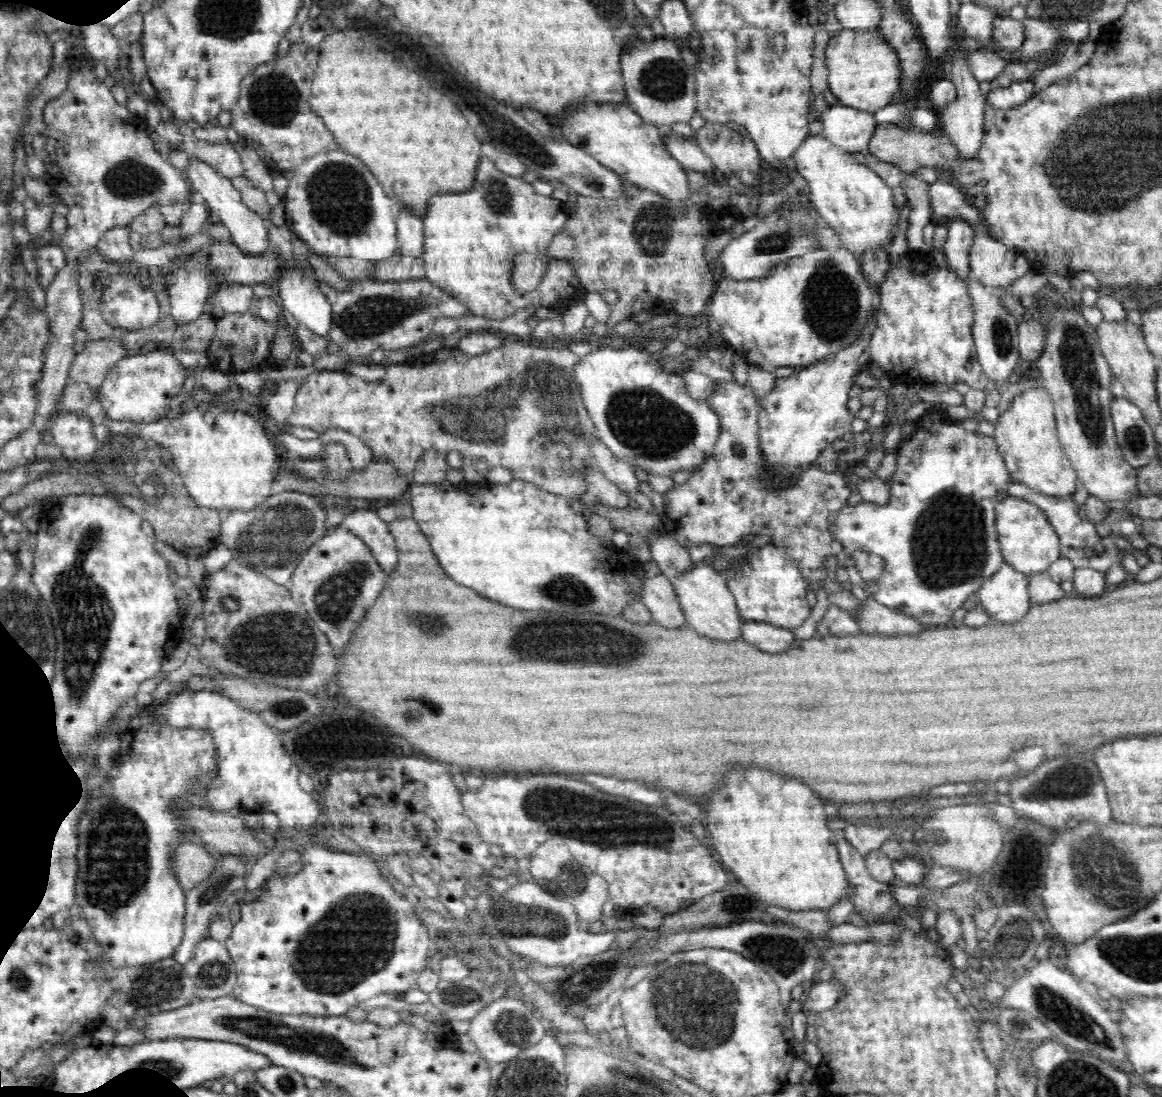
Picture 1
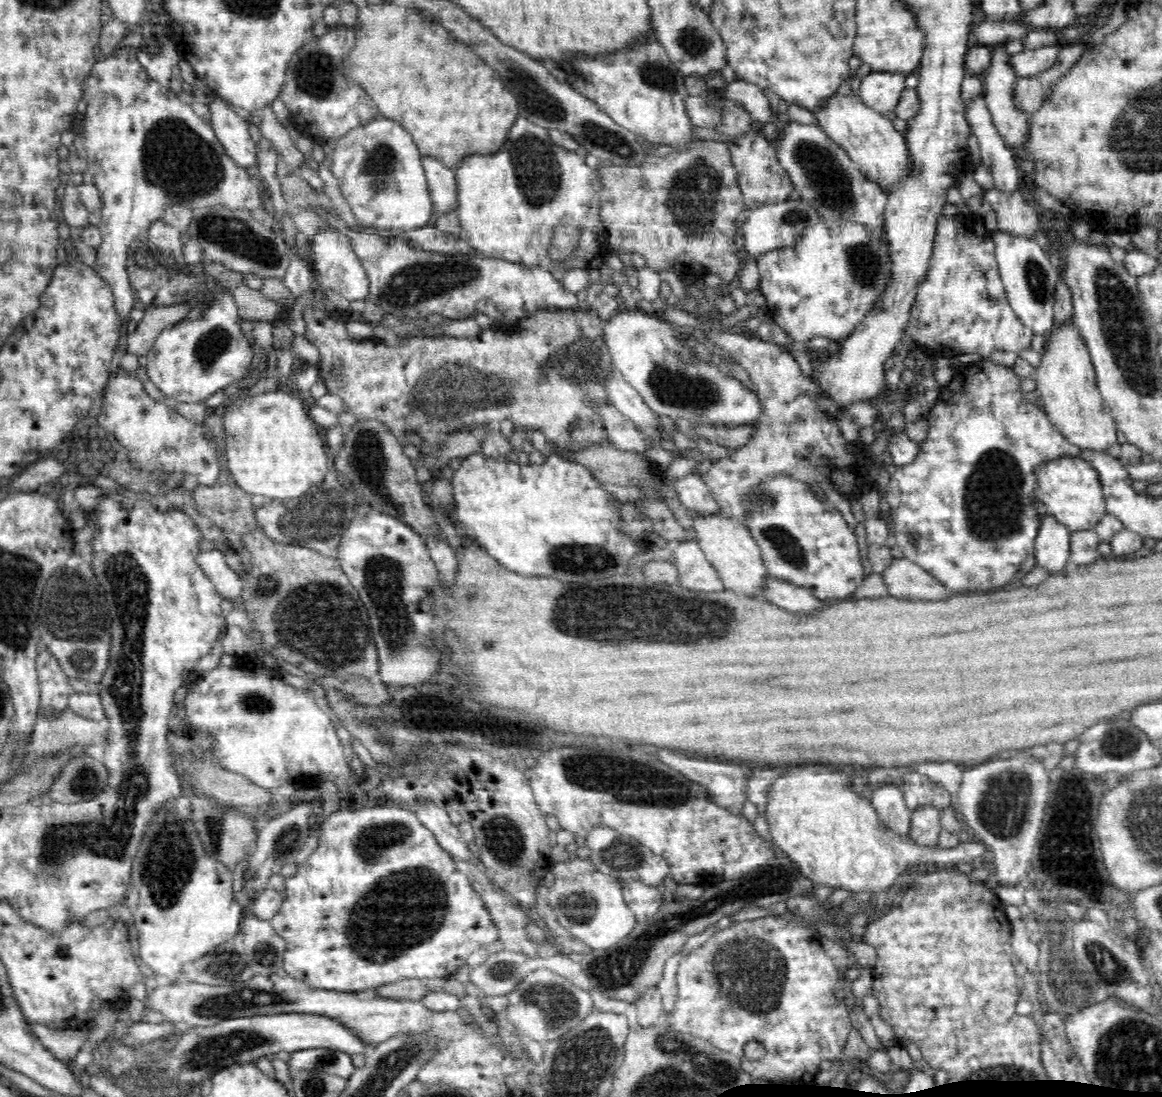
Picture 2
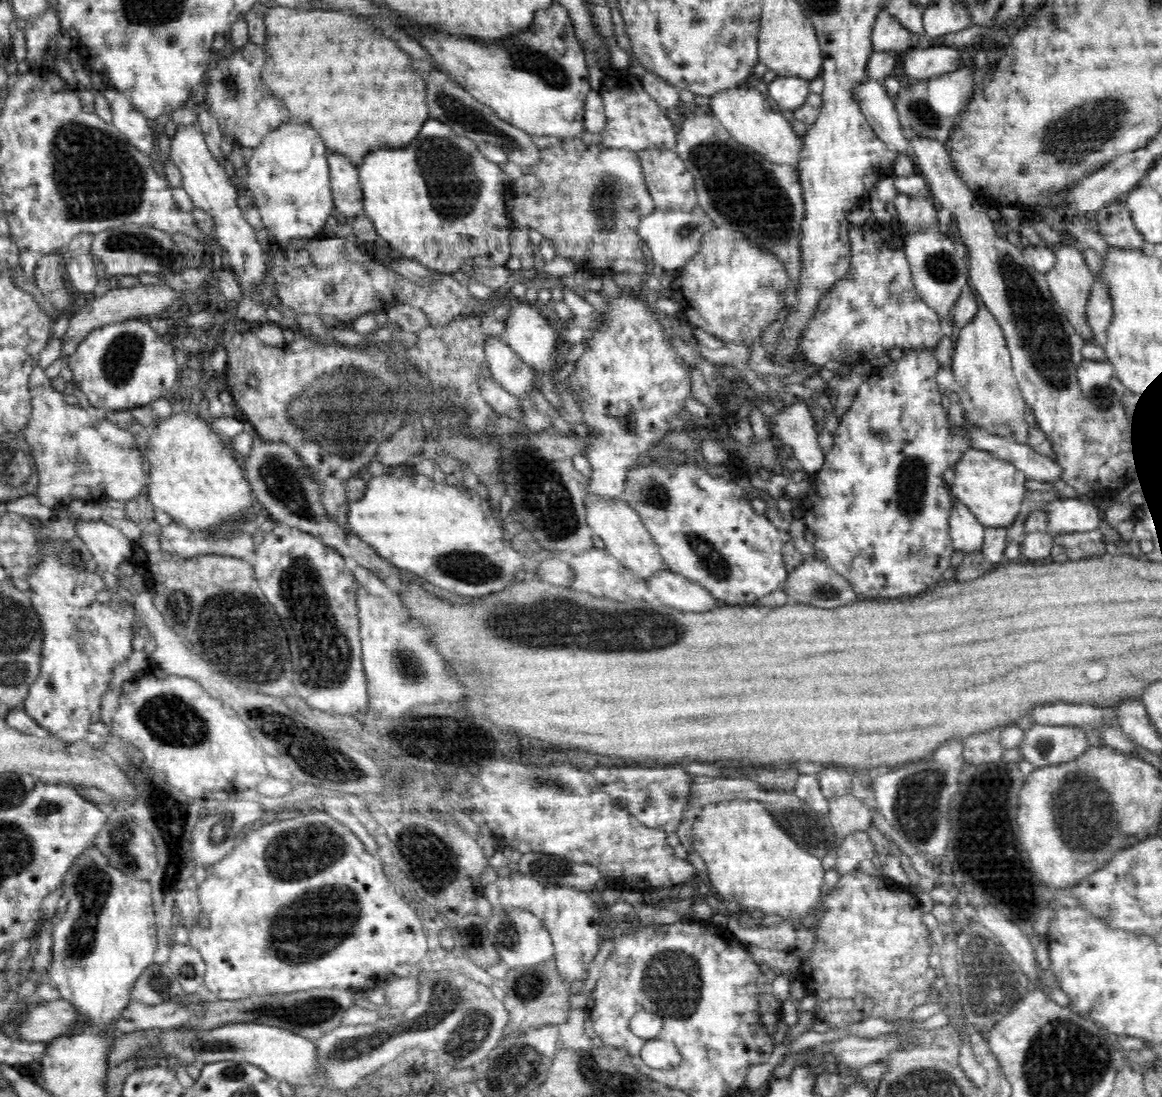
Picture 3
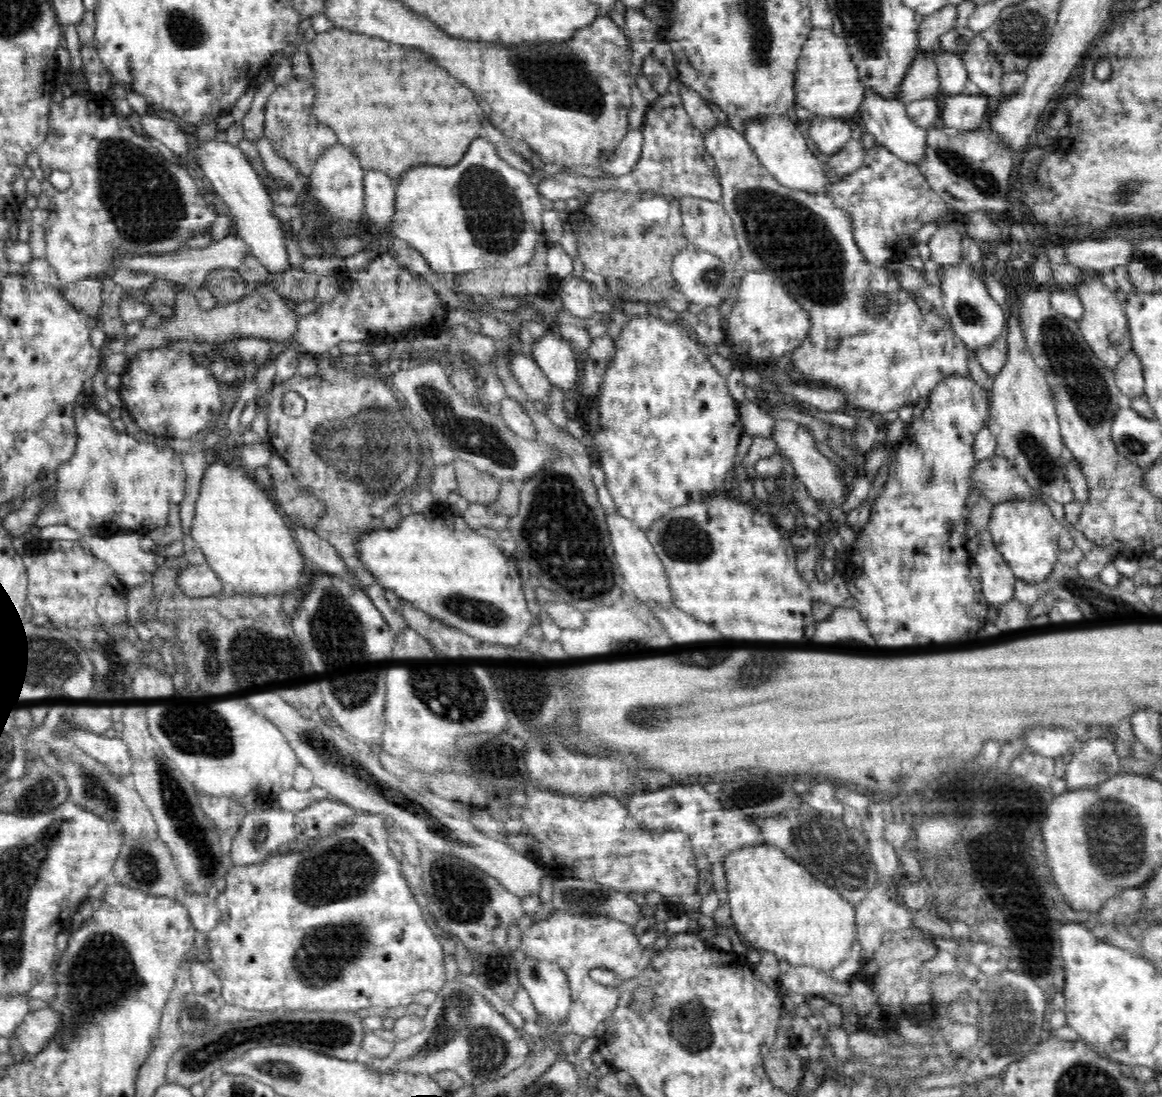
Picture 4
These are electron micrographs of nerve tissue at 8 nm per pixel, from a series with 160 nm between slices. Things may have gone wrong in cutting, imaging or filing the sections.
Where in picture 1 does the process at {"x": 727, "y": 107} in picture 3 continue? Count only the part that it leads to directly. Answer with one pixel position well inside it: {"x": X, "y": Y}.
{"x": 853, "y": 198}

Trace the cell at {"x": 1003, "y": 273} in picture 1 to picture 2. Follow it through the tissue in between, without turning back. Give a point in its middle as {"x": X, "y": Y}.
{"x": 1015, "y": 215}

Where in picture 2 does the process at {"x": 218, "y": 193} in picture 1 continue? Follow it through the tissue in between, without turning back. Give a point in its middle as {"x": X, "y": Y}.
{"x": 228, "y": 125}

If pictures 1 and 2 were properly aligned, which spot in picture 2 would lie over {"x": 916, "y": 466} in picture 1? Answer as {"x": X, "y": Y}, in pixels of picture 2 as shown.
{"x": 961, "y": 427}

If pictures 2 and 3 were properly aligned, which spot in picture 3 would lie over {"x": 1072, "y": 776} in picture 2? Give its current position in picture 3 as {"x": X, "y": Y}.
{"x": 993, "y": 774}

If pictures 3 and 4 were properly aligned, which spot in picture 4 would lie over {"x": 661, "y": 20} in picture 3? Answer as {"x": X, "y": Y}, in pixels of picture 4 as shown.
{"x": 710, "y": 55}

